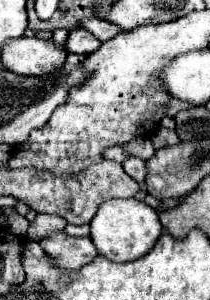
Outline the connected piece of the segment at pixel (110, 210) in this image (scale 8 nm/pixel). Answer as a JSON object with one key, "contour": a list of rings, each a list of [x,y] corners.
{"contour":[[[136,198],[106,200],[98,208],[90,226],[92,226],[90,238],[92,238],[94,246],[98,248],[98,252],[102,256],[106,256],[112,262],[130,262],[130,260],[136,260],[140,256],[148,254],[152,250],[152,246],[156,244],[156,240],[164,232],[162,224],[158,220],[158,212]]]}

